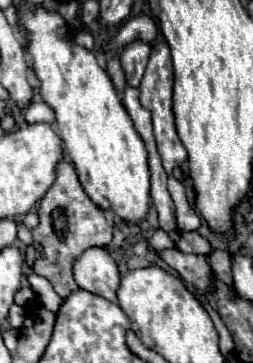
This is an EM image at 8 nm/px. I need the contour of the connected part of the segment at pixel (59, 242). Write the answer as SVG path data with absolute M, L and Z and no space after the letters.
M61 161L57 165L57 179L39 201L39 225L33 229L33 239L43 245L43 257L35 261L33 271L45 277L55 293L65 299L79 289L73 277L73 261L91 247L109 247L113 241L113 229L107 225L101 207L97 207L83 191L77 173L71 163Z

